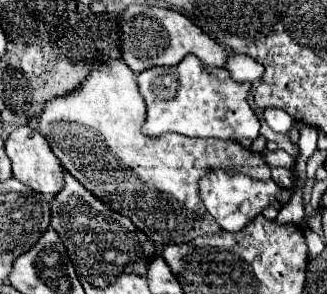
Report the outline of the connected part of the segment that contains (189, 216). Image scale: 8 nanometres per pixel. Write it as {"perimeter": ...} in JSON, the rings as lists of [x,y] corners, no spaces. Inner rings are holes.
{"perimeter":[[[109,63],[107,67],[97,67],[87,77],[87,83],[75,91],[75,95],[47,103],[45,111],[39,117],[39,131],[43,137],[47,137],[53,153],[59,157],[63,167],[73,173],[79,183],[83,183],[111,209],[127,215],[141,231],[147,233],[147,237],[155,239],[159,245],[177,245],[199,235],[221,233],[221,227],[215,223],[215,219],[209,217],[199,197],[199,181],[205,173],[221,169],[227,173],[243,173],[259,181],[271,179],[271,167],[267,165],[265,155],[253,153],[237,141],[191,139],[183,135],[163,135],[163,139],[151,139],[141,133],[143,123],[145,103],[137,87],[135,73],[125,63]]]}

